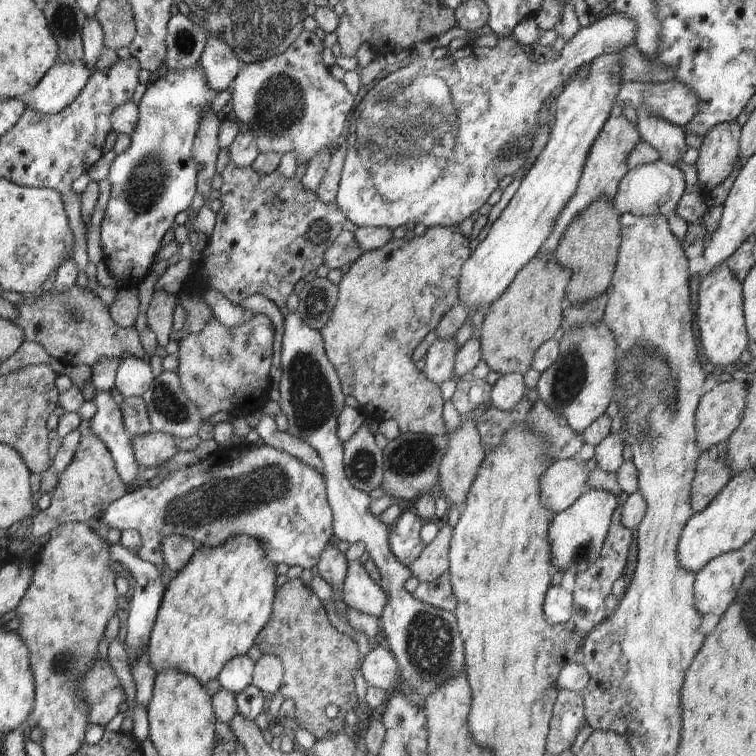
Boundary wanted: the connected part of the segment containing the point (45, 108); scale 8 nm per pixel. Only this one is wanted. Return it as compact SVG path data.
M82 59L57 61L34 87L34 92L25 97L26 107L45 115L63 111L76 100L91 74Z

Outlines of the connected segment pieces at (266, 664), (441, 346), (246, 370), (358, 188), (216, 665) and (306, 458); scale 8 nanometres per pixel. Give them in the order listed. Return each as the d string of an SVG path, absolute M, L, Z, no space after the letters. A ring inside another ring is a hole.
M262 655L255 662L251 684L266 694L275 695L280 690L284 673L285 668L277 656Z
M446 337L445 340L438 339L429 346L426 353L426 364L423 373L434 384L453 378L455 365L455 354L459 346L454 337Z
M258 313L250 320L236 325L234 328L225 327L213 316L205 328L200 332L191 332L182 335L179 341L179 365L177 375L184 394L198 407L203 422L210 422L210 418L226 410L231 417L237 417L245 412L260 410L260 408L242 408L240 403L252 402L260 392L271 390L270 365L272 364L272 348L274 348L274 327L270 318L265 314Z
M609 11L593 19L588 27L581 27L580 30L565 44L558 54L541 58L541 61L530 61L524 53L521 44L508 37L499 37L499 43L493 47L480 45L466 45L454 53L447 53L441 59L423 59L418 55L407 57L401 63L388 65L374 82L362 85L362 90L354 96L354 108L348 114L348 126L344 128L343 134L348 133L346 140L347 157L341 172L341 179L337 190L336 202L344 216L357 224L358 227L389 228L392 232L398 226L406 226L409 220L416 224L424 224L426 228L443 226L451 227L466 220L473 212L476 212L483 204L486 204L488 197L498 188L498 182L506 175L514 175L522 168L526 155L520 157L503 157L505 145L510 145L515 139L520 145L532 146L531 137L537 130L537 119L541 106L547 98L551 98L556 88L566 86L577 81L579 68L591 63L600 55L619 53L635 42L635 22L625 14Z
M234 535L215 547L198 545L166 588L153 622L146 647L155 672L172 667L206 685L228 660L246 655L270 620L276 567L256 537Z
M264 415L255 429L266 445L296 457L323 474L323 462L318 453L307 442L292 436L288 431L279 431L274 417Z

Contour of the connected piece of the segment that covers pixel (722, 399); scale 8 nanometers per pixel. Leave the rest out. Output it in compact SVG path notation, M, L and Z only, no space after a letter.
M732 379L702 395L696 414L696 438L701 451L727 441L740 426L747 405L748 383Z

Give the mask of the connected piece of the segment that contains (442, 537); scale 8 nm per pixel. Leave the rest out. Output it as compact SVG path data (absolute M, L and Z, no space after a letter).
M446 523L420 556L408 567L421 583L436 580L449 570L449 546L453 528Z

